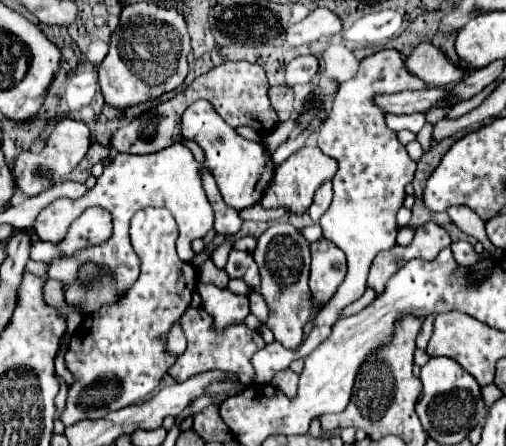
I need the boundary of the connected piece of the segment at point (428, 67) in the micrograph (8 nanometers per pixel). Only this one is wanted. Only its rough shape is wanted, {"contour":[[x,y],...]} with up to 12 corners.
{"contour":[[421,43],[405,59],[429,87],[457,83],[463,69],[435,45]]}

